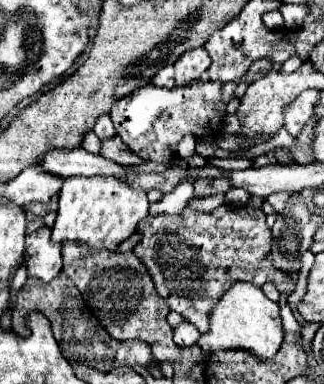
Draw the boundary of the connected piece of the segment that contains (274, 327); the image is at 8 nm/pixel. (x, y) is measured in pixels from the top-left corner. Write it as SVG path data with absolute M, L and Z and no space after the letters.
M234 283L230 291L218 301L218 305L210 313L210 331L200 335L198 345L206 353L222 351L222 349L244 349L256 359L270 359L276 355L284 341L284 329L280 319L278 303L272 303L260 287L252 283Z

